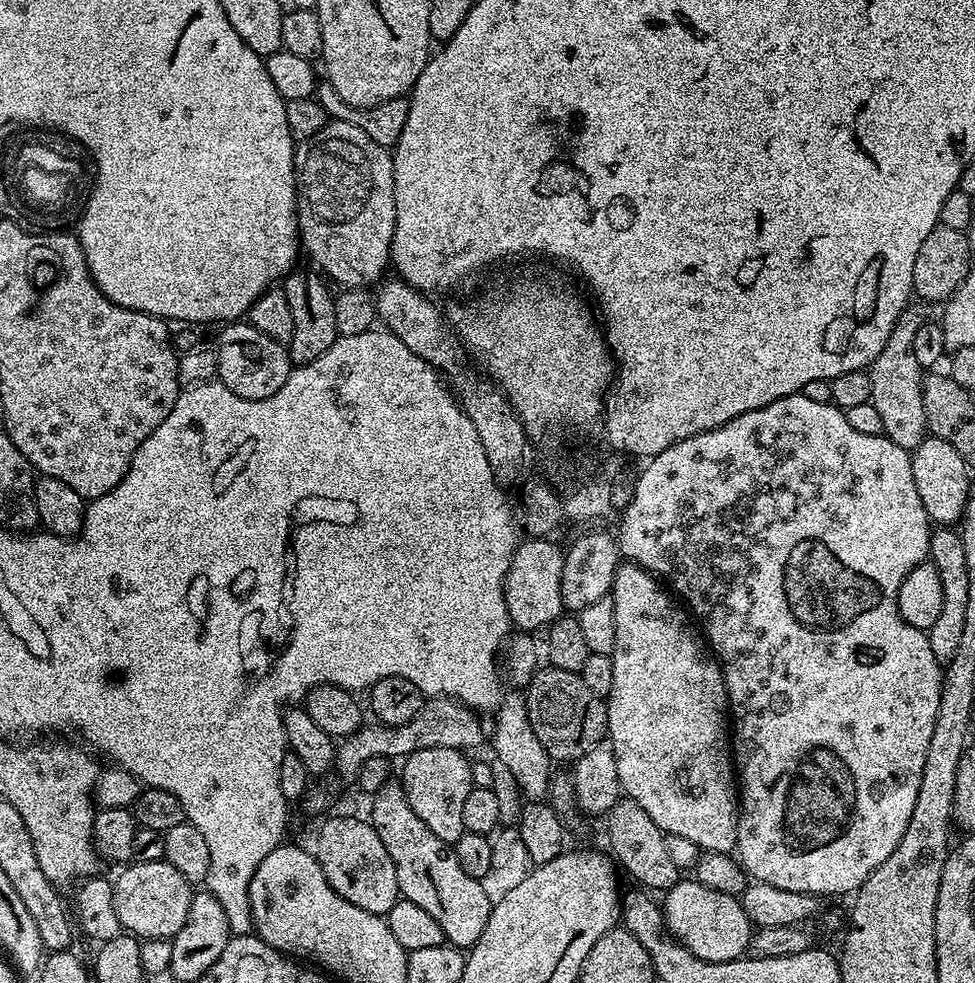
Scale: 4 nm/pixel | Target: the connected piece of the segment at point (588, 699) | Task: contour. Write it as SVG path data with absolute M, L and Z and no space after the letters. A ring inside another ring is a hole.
M541 667L533 672L532 680L526 685L526 703L530 726L553 762L574 762L582 758L586 750L594 750L594 746L605 743L608 734L605 697L591 692L586 682L582 682L580 673Z

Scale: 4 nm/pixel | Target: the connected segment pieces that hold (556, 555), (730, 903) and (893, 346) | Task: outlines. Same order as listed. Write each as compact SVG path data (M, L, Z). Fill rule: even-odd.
M536 538L540 540L524 540L521 539L516 545L514 554L510 558L510 570L506 570L506 578L504 579L504 597L506 598L506 610L508 611L509 621L513 625L516 624L521 633L535 633L535 628L540 630L547 629L549 624L560 619L565 611L562 602L562 562L564 561L564 552L554 541L548 540L552 538Z
M681 878L672 888L667 889L664 898L665 900L662 900L664 925L678 943L686 946L686 950L690 950L690 954L706 962L730 962L741 959L747 953L754 925L737 897L722 894L718 890L710 890L710 886L702 886L695 878Z
M915 306L905 308L904 313L894 322L894 330L890 330L890 338L886 338L886 346L882 346L882 354L874 358L874 362L867 369L872 387L870 403L874 410L882 417L884 435L889 436L898 446L914 449L929 435L926 406L924 405L924 377L925 369L920 367L918 358L914 358L914 338L918 330L926 322Z

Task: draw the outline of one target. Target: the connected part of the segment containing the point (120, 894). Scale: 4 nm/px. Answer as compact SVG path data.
M165 859L141 864L132 862L124 870L120 877L115 877L112 886L114 910L118 914L121 929L140 940L166 940L176 936L178 930L182 930L182 922L186 922L186 914L190 914L193 885L182 878L182 874L178 874L178 870L174 870L174 866L170 866Z

